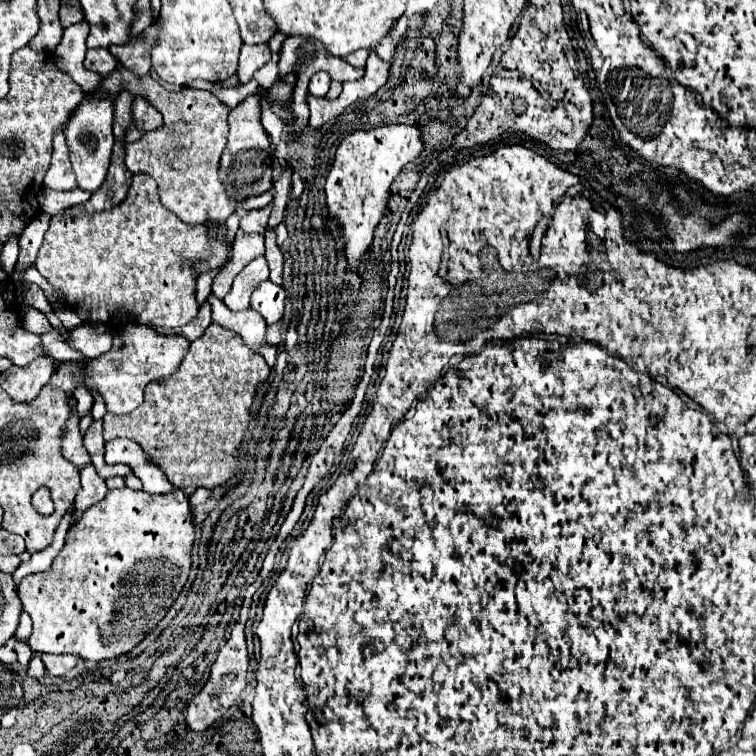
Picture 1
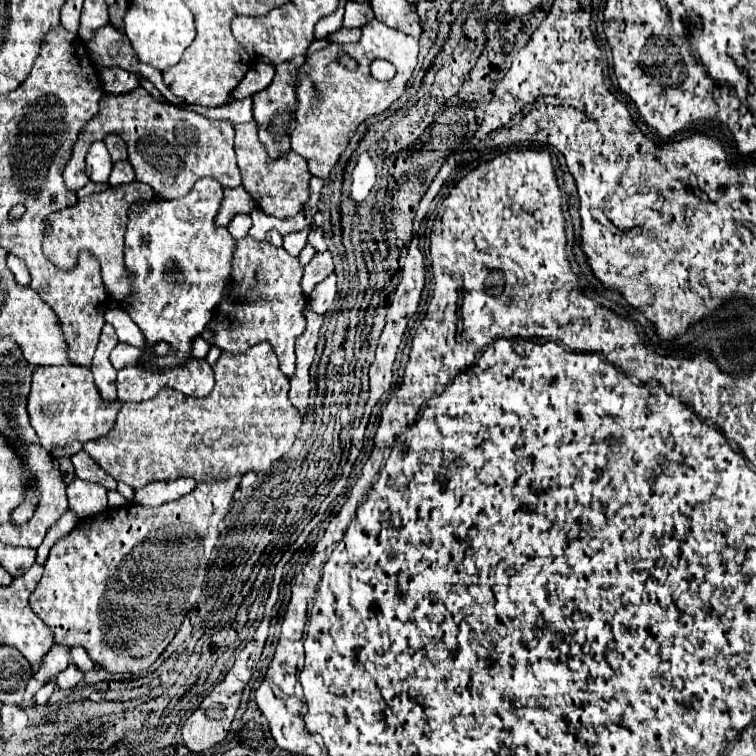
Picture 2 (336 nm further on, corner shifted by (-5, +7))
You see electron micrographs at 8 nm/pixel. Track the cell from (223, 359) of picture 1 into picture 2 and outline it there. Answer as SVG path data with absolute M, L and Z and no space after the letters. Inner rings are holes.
M259 343L255 347L251 347L247 353L239 353L239 355L231 355L231 353L221 353L221 359L217 361L217 365L213 365L213 371L215 371L215 387L213 391L203 397L203 399L191 399L191 397L183 397L183 393L177 393L175 389L161 389L151 401L145 401L145 403L123 403L123 409L119 411L119 419L117 419L117 425L115 429L99 439L99 441L89 441L83 445L85 453L107 473L111 475L115 481L123 481L127 483L129 487L133 489L139 489L139 487L145 487L149 485L151 481L173 481L173 479L179 479L179 477L193 477L197 483L203 483L203 481L219 481L219 479L227 479L227 477L235 477L235 475L245 475L249 471L265 471L269 469L269 465L287 455L293 447L293 441L299 433L299 427L301 427L301 415L299 411L291 405L287 393L289 393L289 379L279 371L277 367L277 357L271 349L271 345L267 343Z

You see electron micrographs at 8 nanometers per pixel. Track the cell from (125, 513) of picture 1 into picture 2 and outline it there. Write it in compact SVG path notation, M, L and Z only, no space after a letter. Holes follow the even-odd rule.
M239 475L223 481L199 483L189 495L155 509L125 505L107 509L107 513L99 513L99 517L79 521L67 537L53 545L45 563L45 573L29 601L35 615L55 633L55 643L85 647L91 659L109 673L137 675L147 671L167 649L181 619L201 595L211 553L219 539L219 523L229 513L239 483ZM171 547L175 547L173 555L169 553Z

